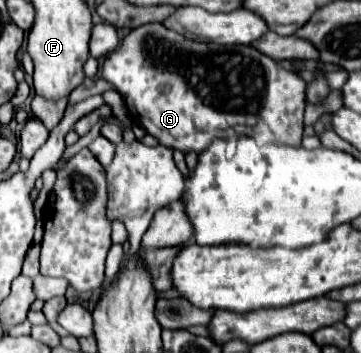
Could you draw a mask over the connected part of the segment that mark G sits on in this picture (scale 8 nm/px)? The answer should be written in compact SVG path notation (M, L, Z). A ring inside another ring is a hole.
M147 23L147 25L141 25L141 27L133 29L131 35L127 35L123 39L121 47L107 55L107 59L105 59L103 67L101 67L101 77L107 79L107 81L111 81L119 89L119 93L121 93L121 97L123 97L123 101L125 101L131 117L133 117L133 121L137 121L139 125L143 125L147 129L147 133L153 135L157 141L161 141L161 145L165 145L165 147L179 149L183 153L193 151L193 153L199 155L199 153L203 153L211 145L213 139L223 139L227 143L235 143L235 139L239 139L239 135L253 137L255 141L261 141L261 143L283 143L283 145L291 145L291 147L301 147L303 111L305 111L305 81L299 79L295 73L283 69L281 65L277 65L273 59L269 59L267 55L259 53L251 45L215 45L215 43L193 41L193 39L187 39L187 37L175 33L175 31L165 29L161 23ZM147 33L157 33L157 61L155 61L155 39L151 43Z

